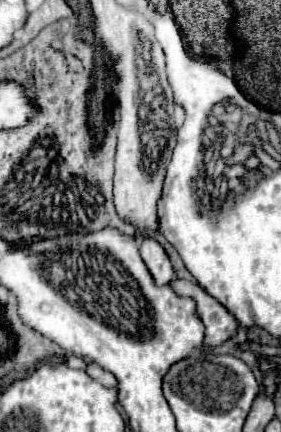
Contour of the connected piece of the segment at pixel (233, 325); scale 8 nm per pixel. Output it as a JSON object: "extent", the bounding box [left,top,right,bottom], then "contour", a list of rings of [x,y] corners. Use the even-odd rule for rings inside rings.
{"extent":[172,280,238,348],"contour":[[[176,280],[176,284],[172,286],[174,290],[178,290],[178,294],[190,296],[196,300],[198,314],[206,326],[206,338],[204,338],[206,348],[216,348],[222,342],[236,336],[238,320],[228,312],[224,304],[212,298],[200,284],[190,282],[190,280]]]}

